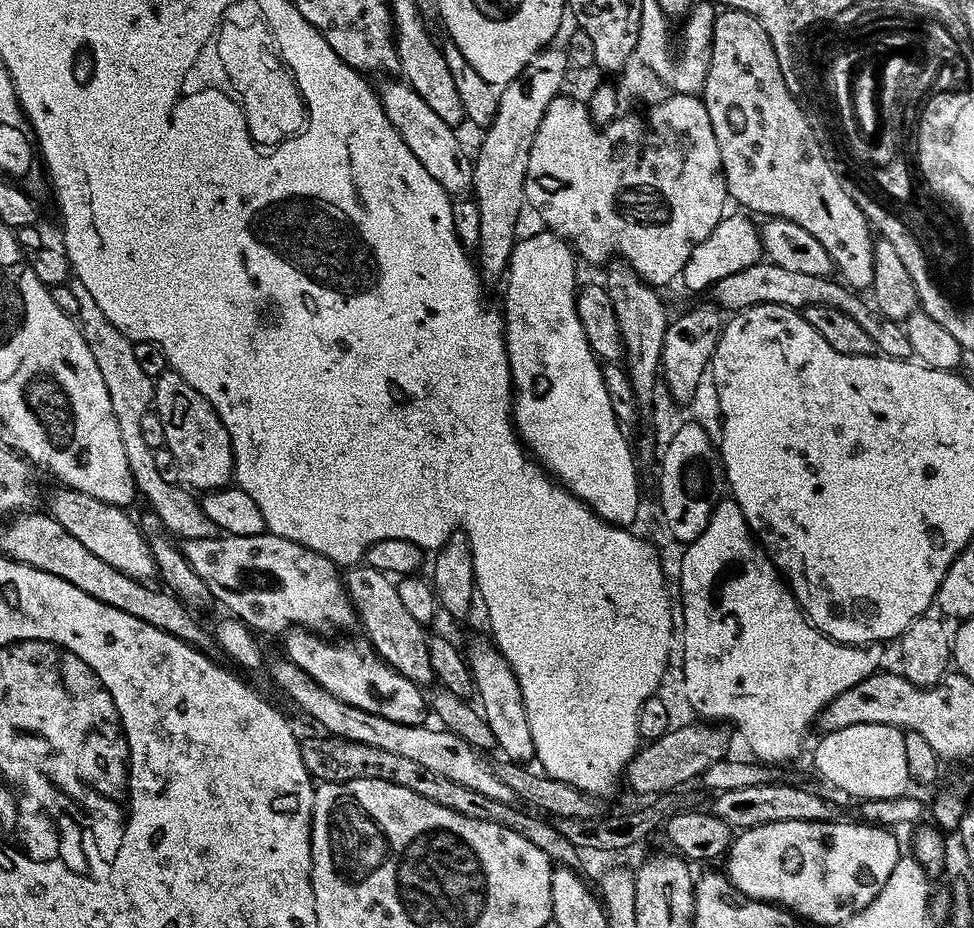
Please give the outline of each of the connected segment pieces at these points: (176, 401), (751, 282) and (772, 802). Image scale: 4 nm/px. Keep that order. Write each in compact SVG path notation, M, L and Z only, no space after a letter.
M163 372L154 381L154 408L160 411L160 424L164 427L164 440L188 480L193 480L201 490L229 487L234 476L232 439L220 416L194 386L190 386L177 372Z
M761 262L720 280L714 292L718 296L717 305L723 311L728 310L730 314L747 311L759 304L781 305L796 311L808 307L835 310L839 314L850 317L870 336L875 351L879 355L888 356L892 360L911 361L913 359L907 329L899 321L886 318L878 308L870 304L868 306L860 297L863 295L838 280L834 281L834 278L808 276L801 272L786 270L771 262Z
M784 782L726 790L715 798L717 800L710 805L712 815L722 818L722 822L726 822L733 830L743 830L759 824L786 820L835 821L839 817L836 815L840 812L839 806L834 801L827 800L816 792L807 792L804 788L795 788L794 785L784 784Z

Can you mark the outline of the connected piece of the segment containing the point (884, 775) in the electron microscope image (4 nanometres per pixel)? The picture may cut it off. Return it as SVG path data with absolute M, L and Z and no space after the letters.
M845 723L845 728L832 732L816 748L816 768L824 780L829 780L836 788L857 796L857 801L865 800L894 800L897 796L909 791L910 779L907 768L905 733L898 728L885 724L854 724Z

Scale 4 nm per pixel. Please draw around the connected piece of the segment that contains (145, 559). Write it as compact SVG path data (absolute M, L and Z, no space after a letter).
M62 488L59 491L54 509L56 520L68 534L78 539L86 550L127 574L132 580L149 583L157 577L156 562L147 540L140 532L137 521L133 517L131 519L125 509L90 498L89 495L72 489Z

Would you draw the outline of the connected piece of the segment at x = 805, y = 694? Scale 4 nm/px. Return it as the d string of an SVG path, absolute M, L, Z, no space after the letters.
M724 498L717 504L712 512L711 521L704 531L703 542L698 545L687 545L686 562L692 568L684 568L680 572L680 600L684 603L684 692L692 703L696 712L704 716L721 716L724 720L733 720L738 731L744 735L746 743L752 747L751 754L757 761L766 765L783 766L787 760L792 760L800 752L800 743L804 740L804 731L812 724L812 719L827 706L828 703L837 698L864 679L866 672L862 661L856 657L857 649L846 644L837 644L836 641L828 639L824 633L818 631L812 625L812 621L804 614L804 609L796 600L781 573L775 564L768 559L767 552L759 545L756 538L749 530L745 516L741 512L735 500Z

